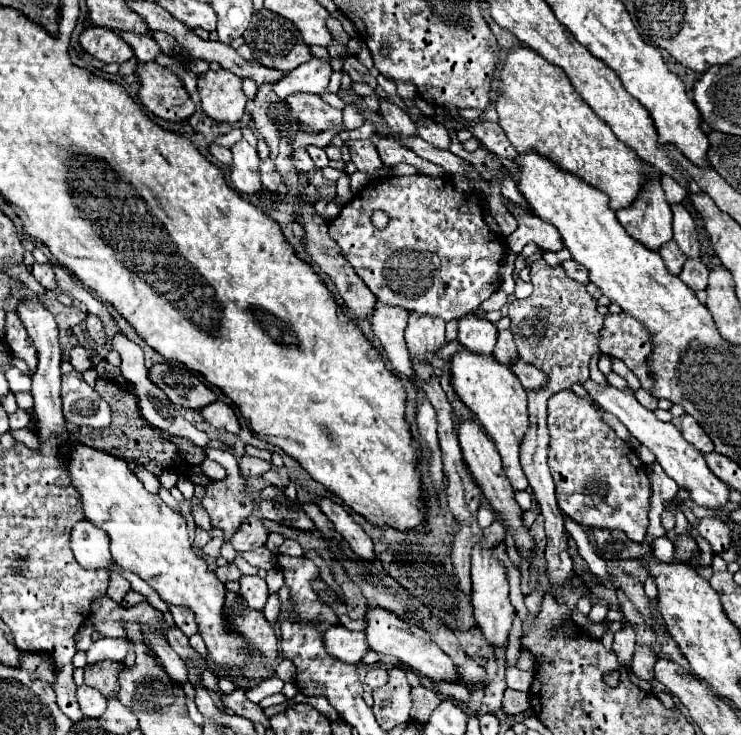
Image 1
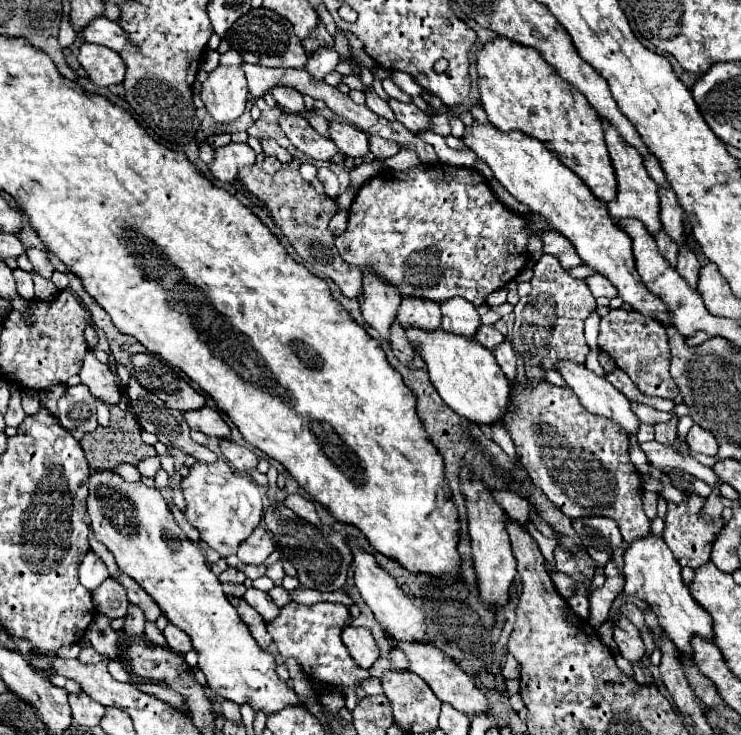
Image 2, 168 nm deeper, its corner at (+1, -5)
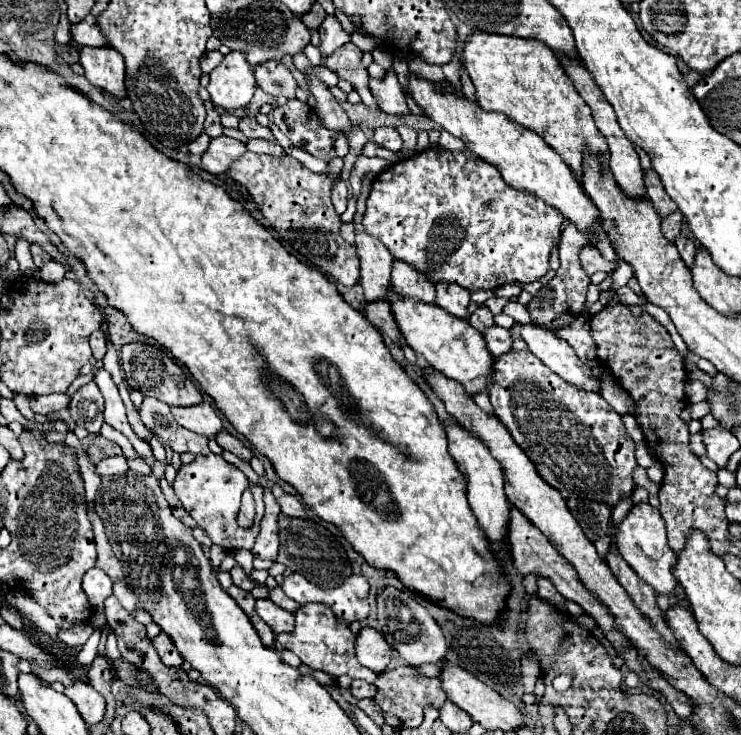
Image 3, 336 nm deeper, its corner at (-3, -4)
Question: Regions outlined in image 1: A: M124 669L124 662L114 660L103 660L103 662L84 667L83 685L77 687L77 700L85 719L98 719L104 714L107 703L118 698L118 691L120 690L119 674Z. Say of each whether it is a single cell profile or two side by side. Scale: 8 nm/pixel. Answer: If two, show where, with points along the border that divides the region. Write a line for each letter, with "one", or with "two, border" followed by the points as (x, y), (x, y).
A: two, border (83, 685), (94, 687), (108, 701)

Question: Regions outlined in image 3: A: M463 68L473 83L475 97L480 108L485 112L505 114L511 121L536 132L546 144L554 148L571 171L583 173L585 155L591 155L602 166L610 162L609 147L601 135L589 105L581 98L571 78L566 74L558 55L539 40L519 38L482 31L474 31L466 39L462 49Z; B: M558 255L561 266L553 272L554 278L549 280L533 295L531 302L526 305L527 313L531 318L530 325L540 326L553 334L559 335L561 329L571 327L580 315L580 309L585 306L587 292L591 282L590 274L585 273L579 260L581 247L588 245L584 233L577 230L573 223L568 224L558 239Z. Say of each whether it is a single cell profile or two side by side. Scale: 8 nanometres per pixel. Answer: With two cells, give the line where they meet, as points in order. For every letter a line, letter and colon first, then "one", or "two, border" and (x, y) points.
A: one
B: one

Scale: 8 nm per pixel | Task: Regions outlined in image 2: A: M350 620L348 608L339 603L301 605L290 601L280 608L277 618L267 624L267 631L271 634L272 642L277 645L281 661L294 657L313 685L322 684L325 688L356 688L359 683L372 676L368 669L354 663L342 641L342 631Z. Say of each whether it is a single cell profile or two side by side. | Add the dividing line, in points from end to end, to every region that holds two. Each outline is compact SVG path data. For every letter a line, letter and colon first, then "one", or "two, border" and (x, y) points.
A: one

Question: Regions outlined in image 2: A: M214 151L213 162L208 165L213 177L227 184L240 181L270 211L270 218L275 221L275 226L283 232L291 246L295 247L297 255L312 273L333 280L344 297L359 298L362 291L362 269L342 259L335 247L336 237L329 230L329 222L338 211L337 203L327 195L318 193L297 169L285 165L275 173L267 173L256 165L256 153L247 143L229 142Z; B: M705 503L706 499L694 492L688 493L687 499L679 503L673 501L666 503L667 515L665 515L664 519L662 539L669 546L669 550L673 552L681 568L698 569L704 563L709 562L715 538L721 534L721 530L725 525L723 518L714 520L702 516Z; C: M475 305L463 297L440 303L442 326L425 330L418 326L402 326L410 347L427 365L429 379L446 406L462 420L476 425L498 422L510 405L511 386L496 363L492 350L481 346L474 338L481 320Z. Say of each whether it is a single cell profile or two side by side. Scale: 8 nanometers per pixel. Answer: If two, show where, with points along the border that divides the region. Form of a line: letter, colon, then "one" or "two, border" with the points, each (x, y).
A: two, border (255, 164), (250, 163), (243, 166), (237, 172), (238, 180)
B: one
C: two, border (441, 326), (451, 333), (463, 334), (466, 337), (473, 338)

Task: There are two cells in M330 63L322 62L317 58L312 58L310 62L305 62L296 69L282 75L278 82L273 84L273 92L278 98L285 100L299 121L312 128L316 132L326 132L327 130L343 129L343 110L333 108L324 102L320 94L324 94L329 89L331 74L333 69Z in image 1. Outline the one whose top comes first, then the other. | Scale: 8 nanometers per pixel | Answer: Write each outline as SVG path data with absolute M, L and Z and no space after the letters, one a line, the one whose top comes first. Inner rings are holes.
M312 58L310 62L305 62L283 74L282 78L273 84L273 92L281 100L297 93L324 94L329 89L331 74L333 74L330 65L330 63Z
M297 93L285 99L299 121L316 132L343 129L343 110L324 102L319 94Z

